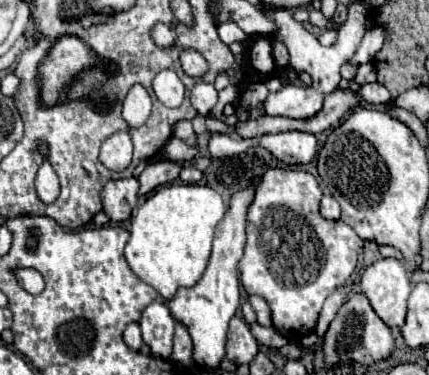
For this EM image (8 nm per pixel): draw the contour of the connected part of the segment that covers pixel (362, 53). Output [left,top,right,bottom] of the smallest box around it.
[352,26,388,64]

